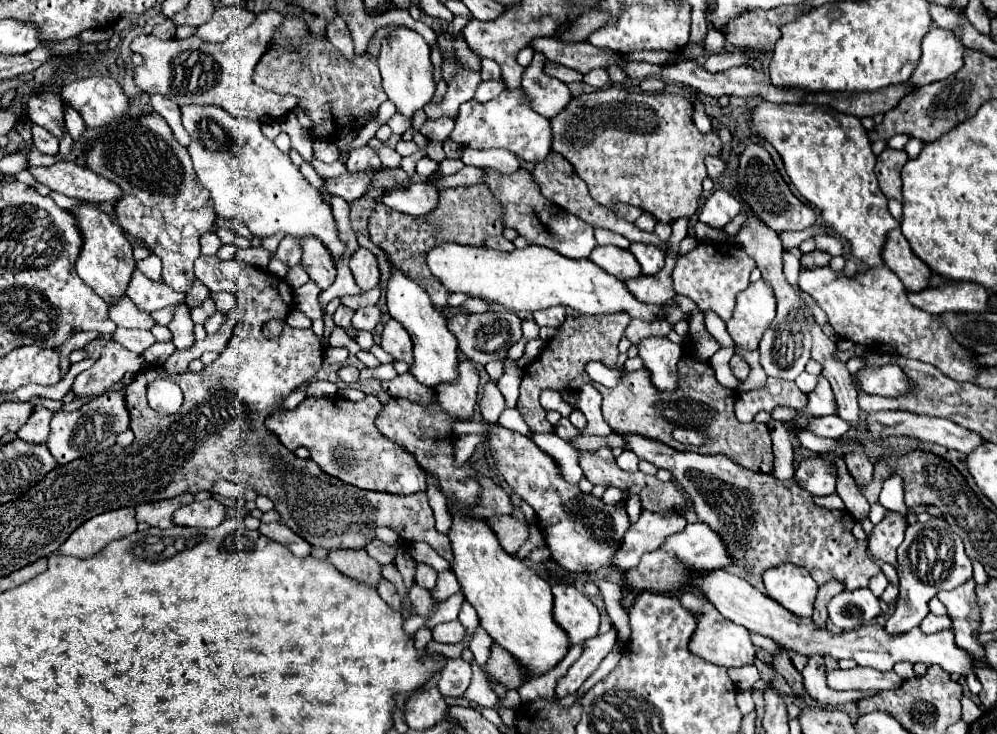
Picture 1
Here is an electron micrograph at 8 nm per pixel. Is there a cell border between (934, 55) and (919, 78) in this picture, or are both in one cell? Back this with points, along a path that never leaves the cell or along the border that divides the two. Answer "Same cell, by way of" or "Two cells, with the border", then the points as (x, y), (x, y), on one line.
Same cell, by way of (919, 76)

